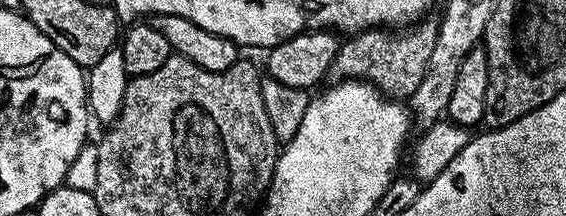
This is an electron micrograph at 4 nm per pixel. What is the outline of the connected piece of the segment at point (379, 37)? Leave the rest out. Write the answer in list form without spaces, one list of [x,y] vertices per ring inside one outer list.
[[[422,19],[396,31],[389,27],[378,27],[346,36],[338,44],[332,76],[371,83],[390,99],[412,97],[415,87],[423,83],[423,75],[427,75],[427,62],[431,59],[431,50],[435,48],[438,22],[429,20]]]

